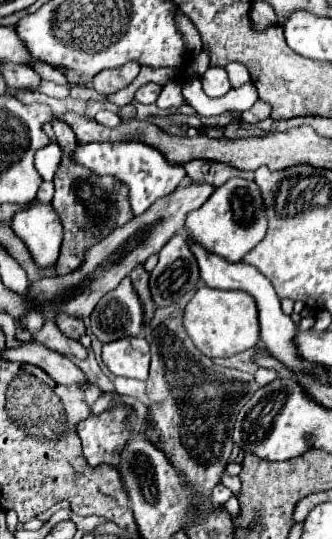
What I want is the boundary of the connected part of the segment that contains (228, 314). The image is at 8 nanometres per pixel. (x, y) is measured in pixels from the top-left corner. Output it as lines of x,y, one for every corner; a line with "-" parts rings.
200,285
182,317
184,331
206,357
232,357
258,343
258,313
256,303
244,291
222,291

